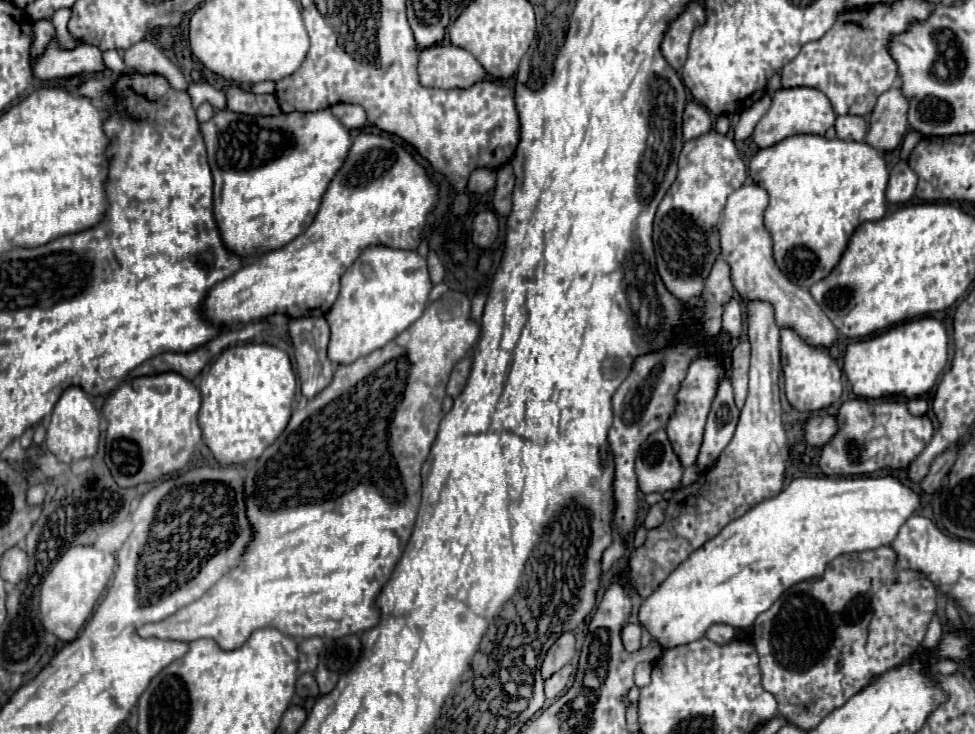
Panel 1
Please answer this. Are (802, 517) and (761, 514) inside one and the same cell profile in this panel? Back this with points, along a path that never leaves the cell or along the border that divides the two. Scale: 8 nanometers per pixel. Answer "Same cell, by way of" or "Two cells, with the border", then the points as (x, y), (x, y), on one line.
Same cell, by way of (782, 515)

